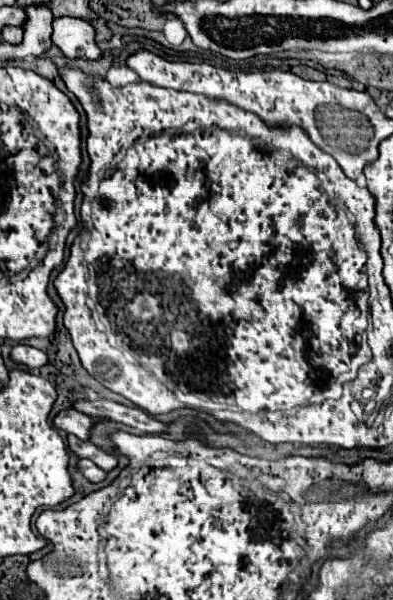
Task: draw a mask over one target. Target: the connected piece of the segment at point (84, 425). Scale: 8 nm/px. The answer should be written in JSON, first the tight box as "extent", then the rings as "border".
{"extent":[54,409,98,441],"border":[[[66,409],[66,411],[60,411],[56,417],[54,417],[54,427],[64,431],[64,433],[72,433],[76,435],[78,439],[86,441],[88,439],[88,429],[90,425],[94,425],[98,419],[92,419],[88,415],[82,415],[74,409]]]}

